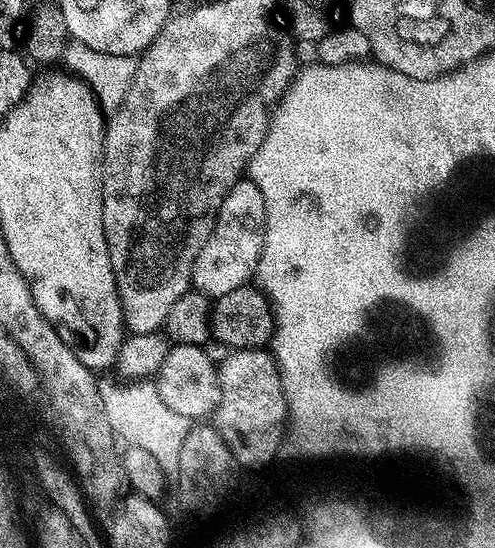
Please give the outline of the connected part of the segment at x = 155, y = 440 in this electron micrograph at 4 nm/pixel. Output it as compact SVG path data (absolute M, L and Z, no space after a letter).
M153 381L119 382L104 384L102 389L106 416L113 428L114 435L123 443L136 443L149 450L158 459L158 464L169 483L176 483L179 478L178 460L184 438L194 425L188 415L175 413L166 406L158 395Z

